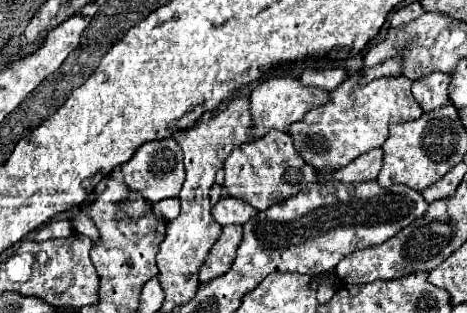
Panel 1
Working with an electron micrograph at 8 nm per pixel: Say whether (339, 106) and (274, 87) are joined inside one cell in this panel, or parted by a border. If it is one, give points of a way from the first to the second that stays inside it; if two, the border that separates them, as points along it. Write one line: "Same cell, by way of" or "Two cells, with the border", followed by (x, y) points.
Two cells, with the border (287, 132), (288, 127), (292, 123), (302, 121), (311, 110), (329, 103), (332, 98), (331, 90)

